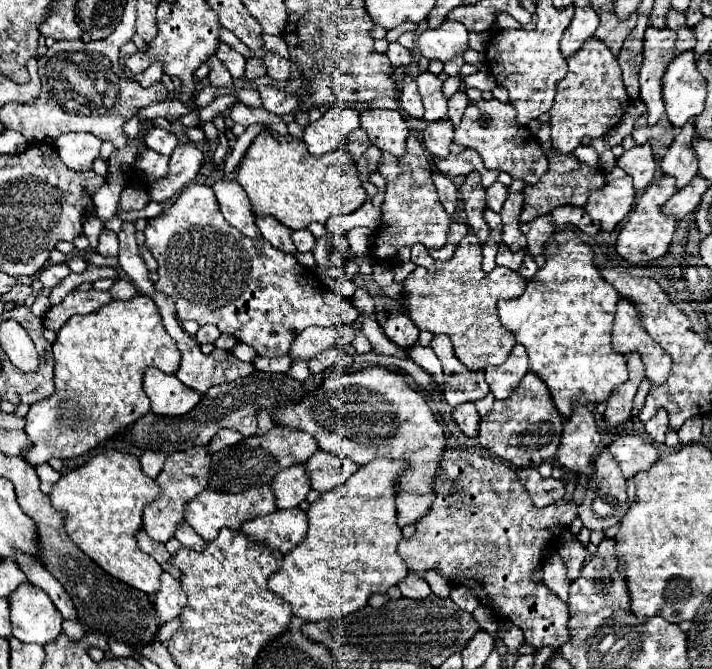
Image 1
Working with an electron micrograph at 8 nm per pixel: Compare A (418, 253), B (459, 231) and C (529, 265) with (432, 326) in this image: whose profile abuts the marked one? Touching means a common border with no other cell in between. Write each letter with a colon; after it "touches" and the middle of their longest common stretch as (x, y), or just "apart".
A: touches (426, 268)
B: touches (462, 238)
C: touches (521, 276)

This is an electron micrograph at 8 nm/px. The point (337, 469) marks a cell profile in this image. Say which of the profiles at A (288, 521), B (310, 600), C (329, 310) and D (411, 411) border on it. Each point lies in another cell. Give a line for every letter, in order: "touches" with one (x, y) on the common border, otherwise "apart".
A: apart
B: touches (342, 483)
C: apart
D: touches (340, 456)

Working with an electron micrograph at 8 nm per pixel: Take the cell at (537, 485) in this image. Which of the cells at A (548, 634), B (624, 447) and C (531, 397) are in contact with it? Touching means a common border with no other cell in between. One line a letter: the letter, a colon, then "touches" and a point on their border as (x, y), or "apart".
A: touches (530, 495)
B: apart
C: touches (525, 467)

